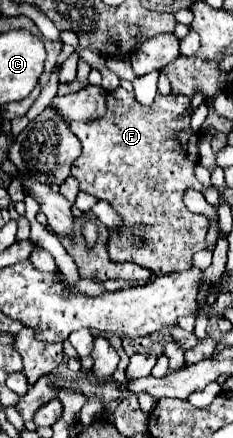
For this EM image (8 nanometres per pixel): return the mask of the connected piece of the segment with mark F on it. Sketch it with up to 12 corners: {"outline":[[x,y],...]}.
{"outline":[[108,92],[70,122],[80,190],[122,218],[112,262],[192,268],[208,220],[182,194],[202,134],[184,94]]}

